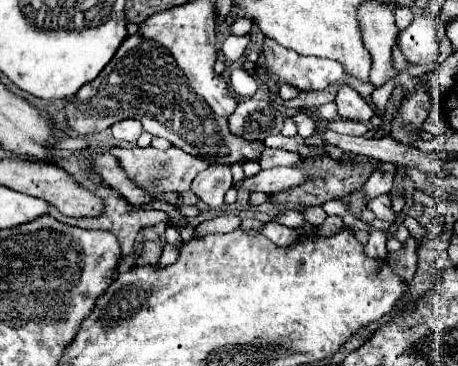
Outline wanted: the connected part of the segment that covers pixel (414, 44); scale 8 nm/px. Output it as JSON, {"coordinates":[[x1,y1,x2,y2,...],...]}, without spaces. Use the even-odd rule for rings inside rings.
{"coordinates":[[415,16,411,26,401,34,401,50,407,62,435,64,439,50,435,18]]}

